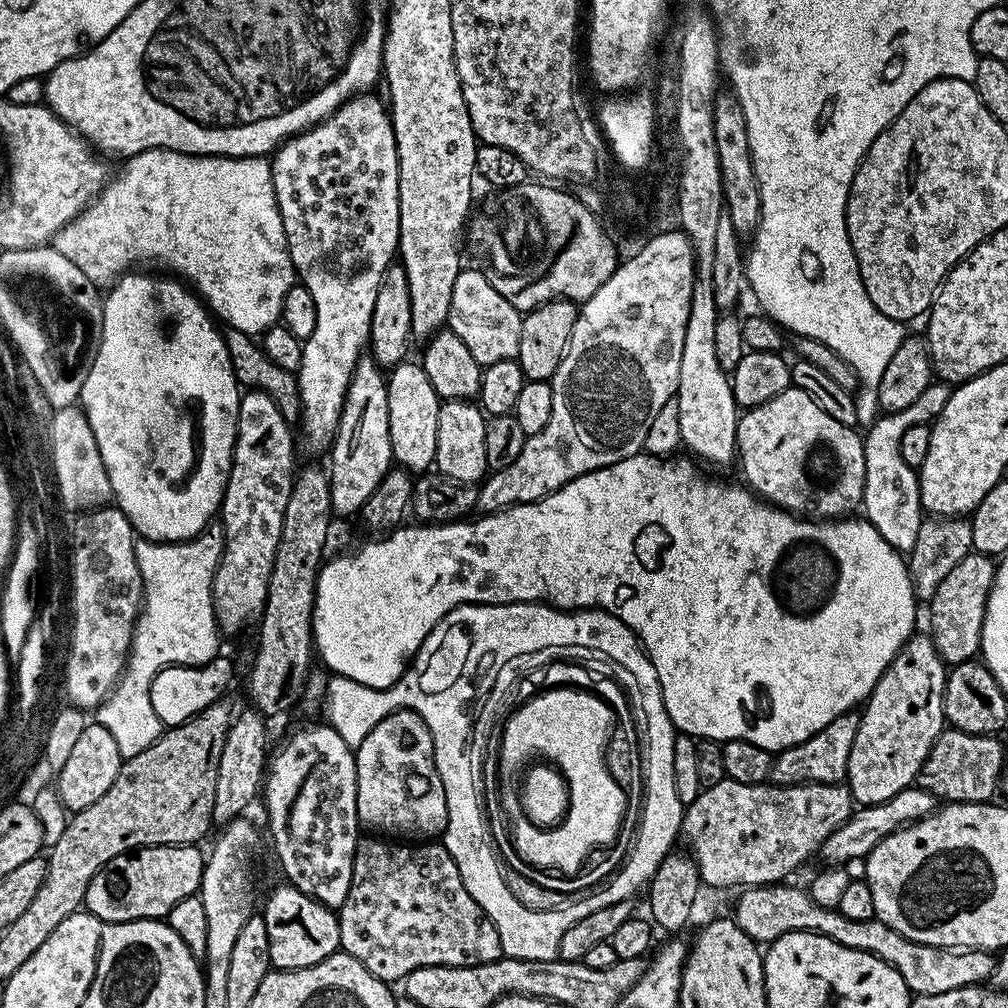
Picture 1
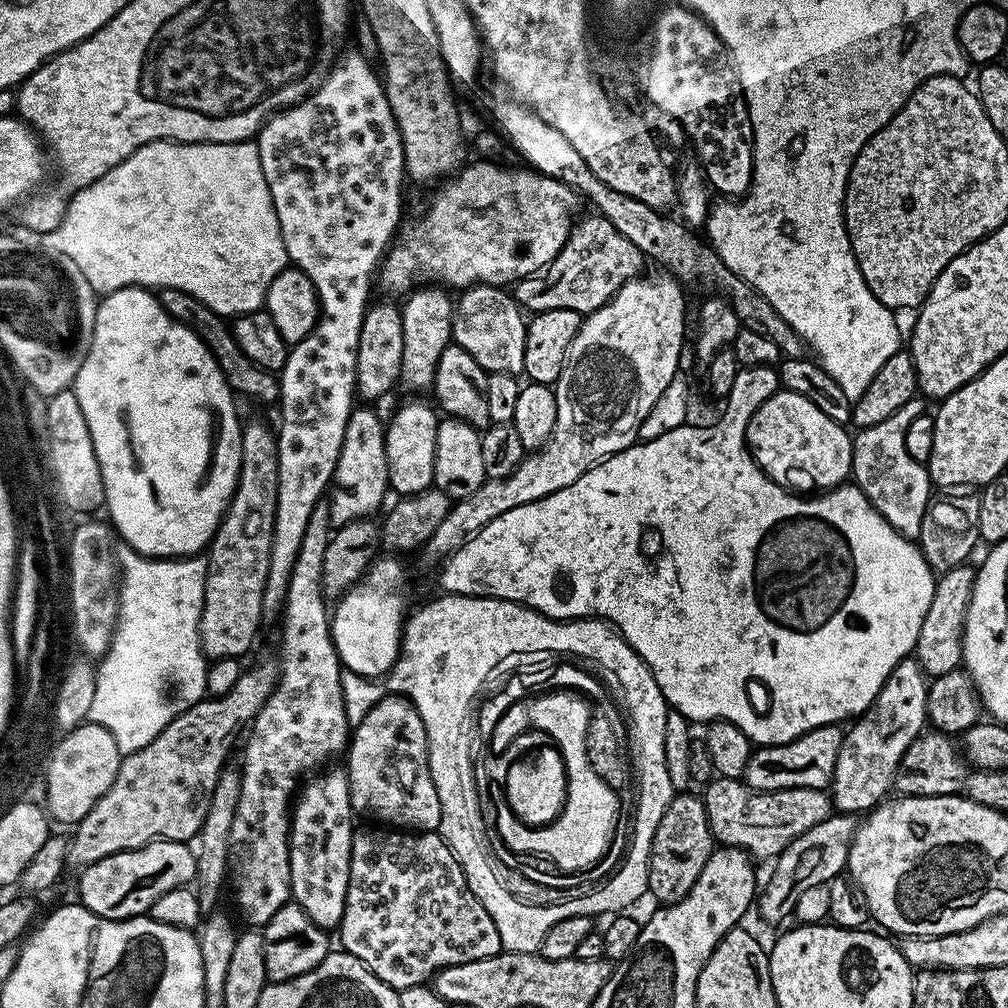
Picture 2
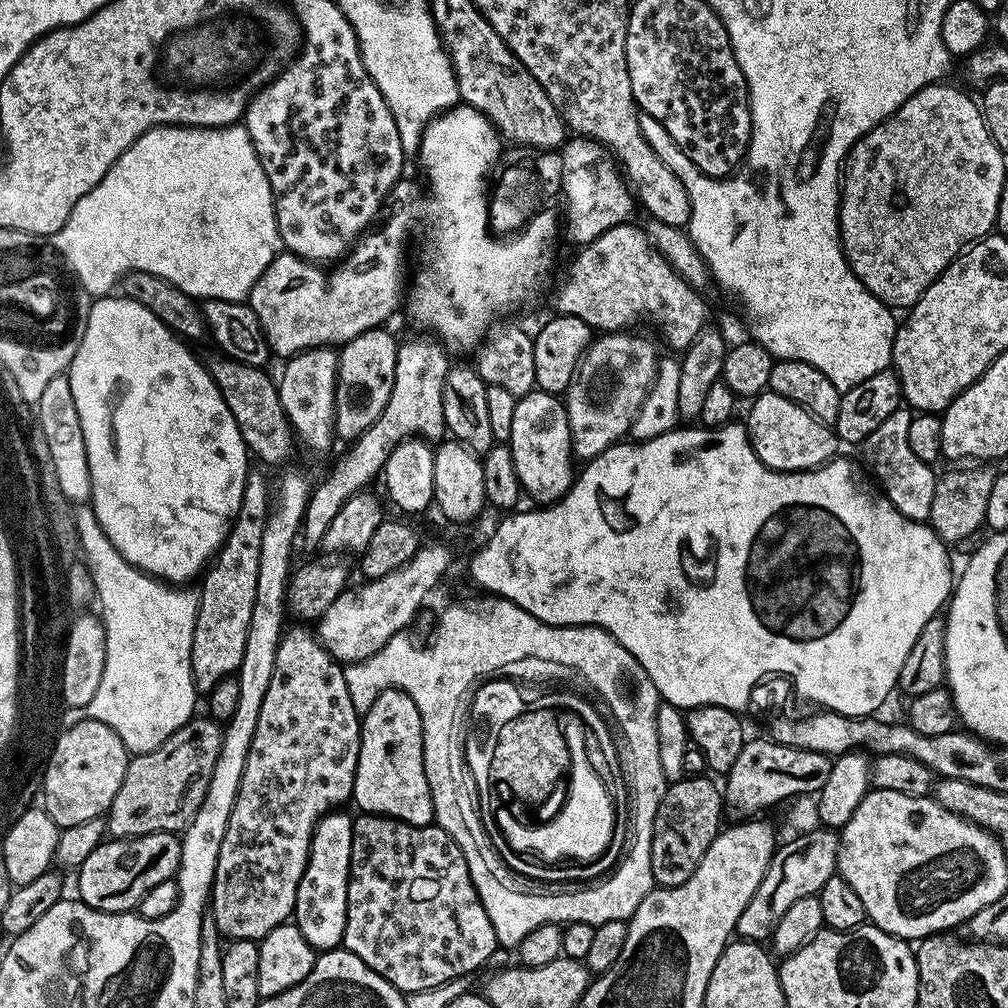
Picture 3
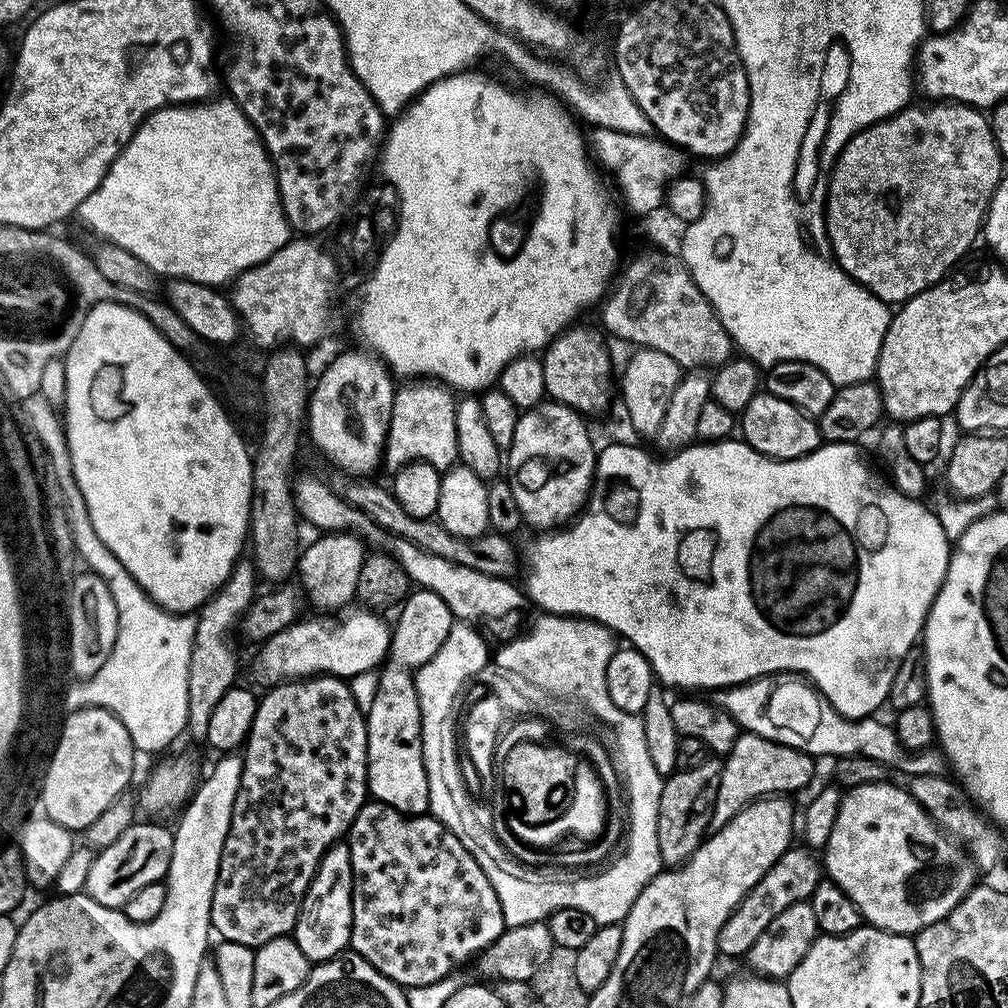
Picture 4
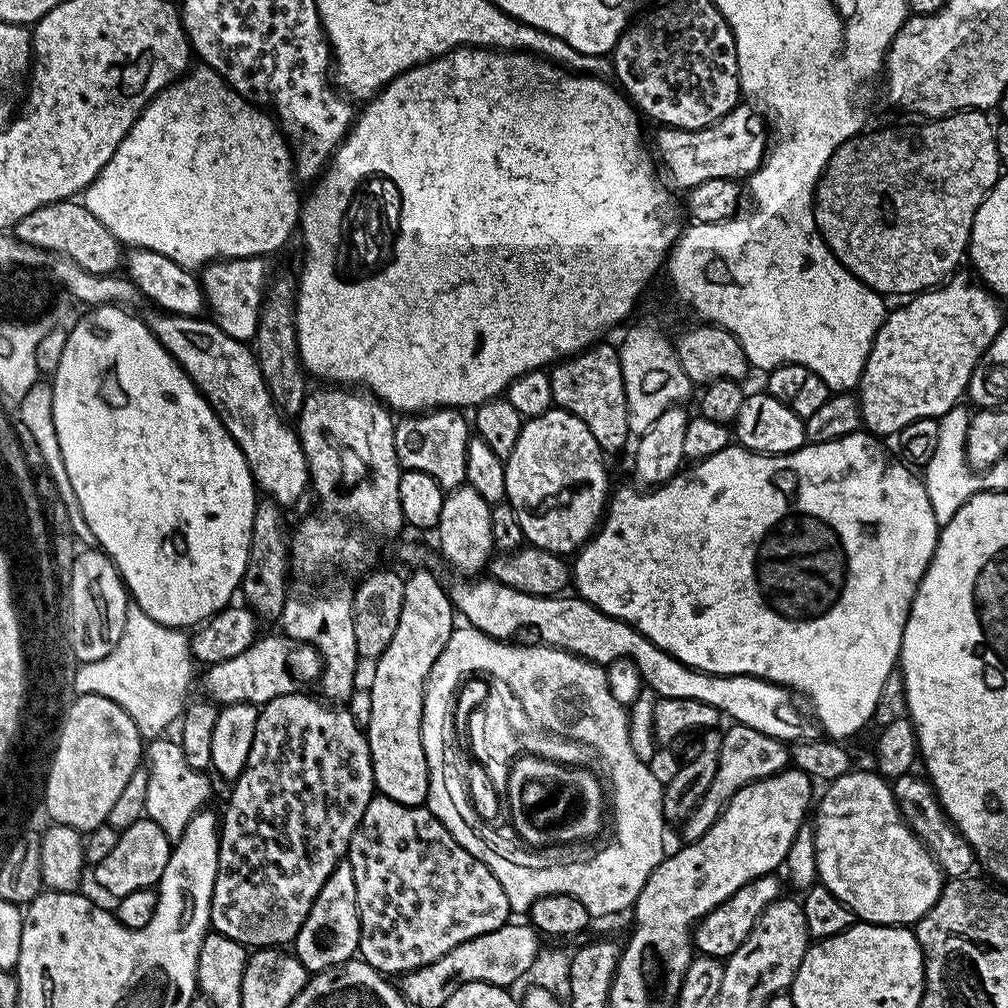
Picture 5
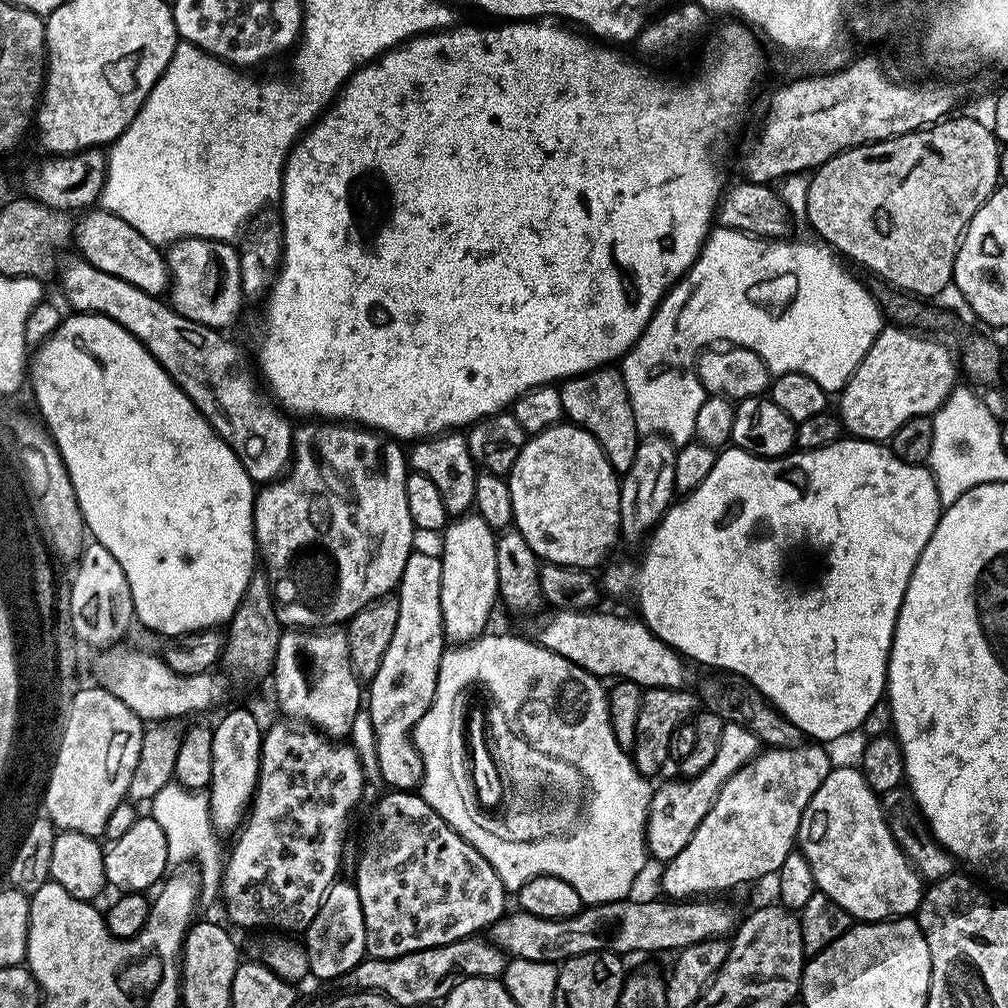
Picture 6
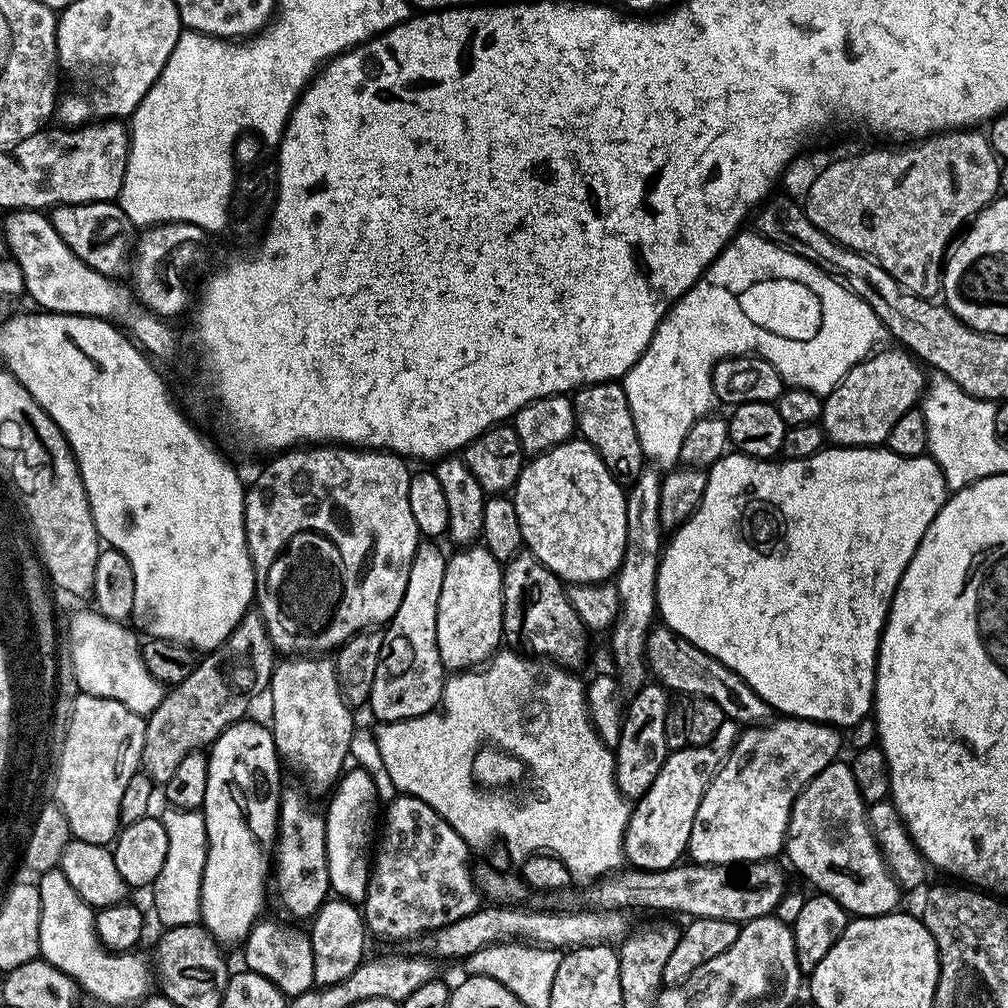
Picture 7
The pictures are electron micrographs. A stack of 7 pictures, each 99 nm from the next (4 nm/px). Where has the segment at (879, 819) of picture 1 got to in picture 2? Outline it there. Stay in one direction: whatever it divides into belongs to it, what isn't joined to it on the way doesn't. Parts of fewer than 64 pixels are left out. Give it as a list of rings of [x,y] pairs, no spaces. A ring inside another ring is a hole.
[[[833,814],[828,816],[818,826],[810,826],[806,834],[794,838],[786,850],[775,857],[772,877],[763,881],[758,892],[758,908],[760,916],[768,924],[780,924],[787,916],[791,917],[796,911],[798,898],[810,886],[827,885],[828,881],[841,875],[847,869],[848,855],[852,839],[856,837],[858,820],[852,814]]]

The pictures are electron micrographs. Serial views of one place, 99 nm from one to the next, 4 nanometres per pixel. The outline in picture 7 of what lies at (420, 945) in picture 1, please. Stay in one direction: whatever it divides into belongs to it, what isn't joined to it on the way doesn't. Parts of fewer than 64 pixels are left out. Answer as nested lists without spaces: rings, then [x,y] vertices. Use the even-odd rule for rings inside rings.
[[[403,794],[393,797],[388,809],[382,812],[384,837],[381,840],[379,837],[370,864],[368,893],[362,902],[362,915],[371,935],[373,932],[384,940],[408,940],[411,936],[419,938],[436,932],[442,926],[450,926],[450,922],[458,922],[474,914],[482,906],[482,893],[476,883],[473,865],[468,865],[470,849],[459,831],[451,828],[434,809],[426,806],[426,802]]]

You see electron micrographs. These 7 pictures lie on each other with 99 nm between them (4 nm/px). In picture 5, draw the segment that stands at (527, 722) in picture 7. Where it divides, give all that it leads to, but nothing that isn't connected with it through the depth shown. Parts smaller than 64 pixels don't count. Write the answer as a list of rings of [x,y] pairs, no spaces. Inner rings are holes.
[[[471,626],[453,627],[450,638],[438,654],[438,662],[428,675],[424,687],[424,705],[422,706],[422,746],[426,750],[428,763],[428,798],[426,807],[450,830],[454,842],[462,846],[462,850],[470,850],[478,862],[485,864],[498,878],[502,890],[506,890],[509,909],[513,913],[527,913],[528,908],[540,896],[546,894],[570,894],[586,906],[593,918],[612,916],[615,912],[624,912],[635,905],[640,892],[651,878],[653,870],[660,865],[666,855],[664,849],[664,797],[662,795],[662,780],[651,771],[649,764],[642,762],[638,754],[634,754],[634,746],[630,746],[630,730],[628,729],[628,713],[625,705],[616,701],[612,688],[608,685],[608,676],[603,667],[583,660],[573,652],[563,652],[560,648],[515,648],[512,642],[495,640],[493,636],[482,634]],[[473,674],[483,674],[493,681],[503,681],[513,691],[518,704],[527,712],[527,719],[537,729],[547,729],[566,739],[574,739],[580,743],[590,743],[601,754],[603,767],[608,767],[608,776],[612,779],[612,808],[616,811],[616,844],[608,844],[601,852],[593,854],[589,860],[569,859],[560,868],[548,871],[529,871],[526,868],[515,868],[508,858],[502,858],[502,844],[491,840],[492,832],[485,820],[475,813],[471,798],[468,795],[468,782],[465,780],[466,759],[460,753],[462,740],[455,730],[455,702],[457,691],[465,678]]]

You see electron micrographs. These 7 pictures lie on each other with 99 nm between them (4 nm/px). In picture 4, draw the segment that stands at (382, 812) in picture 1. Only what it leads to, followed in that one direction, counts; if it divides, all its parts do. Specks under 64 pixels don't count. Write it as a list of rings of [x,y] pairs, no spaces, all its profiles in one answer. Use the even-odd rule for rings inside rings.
[[[425,588],[409,591],[399,605],[400,617],[392,628],[392,646],[390,659],[383,665],[379,673],[380,681],[376,684],[376,693],[372,696],[372,705],[366,708],[368,726],[368,795],[377,804],[385,804],[407,816],[422,816],[428,812],[428,775],[422,754],[422,738],[420,737],[420,703],[416,693],[414,670],[430,662],[438,650],[442,650],[442,642],[450,634],[454,626],[454,617],[450,606]]]

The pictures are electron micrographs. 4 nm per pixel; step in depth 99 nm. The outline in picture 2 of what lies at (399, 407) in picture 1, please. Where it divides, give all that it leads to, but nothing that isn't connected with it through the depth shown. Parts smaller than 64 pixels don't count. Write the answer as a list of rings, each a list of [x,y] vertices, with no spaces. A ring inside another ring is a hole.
[[[431,403],[404,404],[389,419],[384,434],[388,486],[400,496],[413,496],[434,484],[434,454],[436,453],[436,425],[438,412]]]

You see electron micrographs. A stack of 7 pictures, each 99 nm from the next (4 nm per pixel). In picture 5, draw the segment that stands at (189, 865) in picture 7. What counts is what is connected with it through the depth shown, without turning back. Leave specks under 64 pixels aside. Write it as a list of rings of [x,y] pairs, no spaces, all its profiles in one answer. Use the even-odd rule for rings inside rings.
[[[152,738],[146,744],[148,781],[144,816],[158,822],[162,834],[166,834],[168,840],[175,842],[182,838],[190,818],[194,818],[194,814],[207,805],[204,803],[212,796],[213,777],[207,771],[190,766],[190,762],[186,762],[186,754],[182,754],[179,739],[164,739],[168,738]]]

